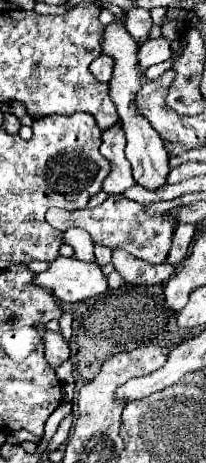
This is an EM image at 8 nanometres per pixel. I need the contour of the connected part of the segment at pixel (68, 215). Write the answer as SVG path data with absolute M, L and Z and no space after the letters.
M117 194L117 196L107 196L107 200L93 210L51 208L51 210L47 210L45 220L61 232L71 226L83 228L91 234L95 244L105 244L109 248L123 248L129 254L133 254L135 258L147 260L151 264L161 264L169 256L171 240L173 240L173 234L177 228L177 212L179 210L181 210L181 206L161 212L161 214L149 214L147 204L141 204L141 202L135 202L135 200L129 200L129 198Z

